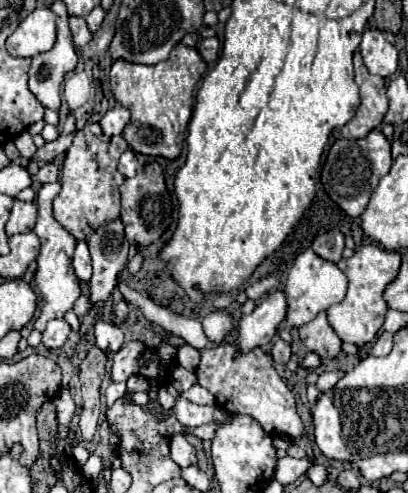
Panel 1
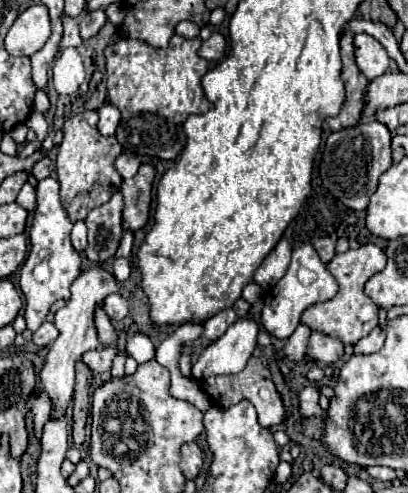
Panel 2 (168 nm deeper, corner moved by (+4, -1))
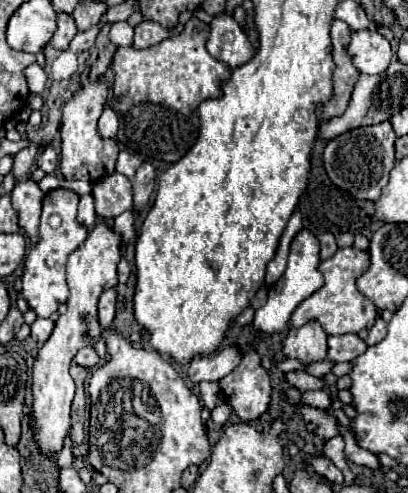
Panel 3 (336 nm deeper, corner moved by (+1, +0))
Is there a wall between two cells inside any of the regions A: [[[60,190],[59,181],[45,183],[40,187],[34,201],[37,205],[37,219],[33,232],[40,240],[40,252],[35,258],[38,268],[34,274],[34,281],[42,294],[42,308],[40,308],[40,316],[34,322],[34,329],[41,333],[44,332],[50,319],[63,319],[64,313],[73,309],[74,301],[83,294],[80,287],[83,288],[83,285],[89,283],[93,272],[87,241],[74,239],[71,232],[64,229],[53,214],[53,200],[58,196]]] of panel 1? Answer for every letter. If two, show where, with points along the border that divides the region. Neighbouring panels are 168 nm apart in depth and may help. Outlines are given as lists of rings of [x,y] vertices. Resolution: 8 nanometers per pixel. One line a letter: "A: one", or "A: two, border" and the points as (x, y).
A: two, border (77, 241), (71, 256), (71, 263), (75, 276), (83, 284)

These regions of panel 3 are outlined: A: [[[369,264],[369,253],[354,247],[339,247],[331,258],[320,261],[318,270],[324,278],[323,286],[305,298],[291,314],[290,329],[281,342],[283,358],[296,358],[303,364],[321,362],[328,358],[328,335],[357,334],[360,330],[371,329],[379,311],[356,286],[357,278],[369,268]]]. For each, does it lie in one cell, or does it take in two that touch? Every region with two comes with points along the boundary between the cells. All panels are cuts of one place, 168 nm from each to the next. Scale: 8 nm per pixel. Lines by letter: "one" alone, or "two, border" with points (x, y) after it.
A: two, border (290, 328), (293, 326), (298, 327), (314, 319), (328, 334)

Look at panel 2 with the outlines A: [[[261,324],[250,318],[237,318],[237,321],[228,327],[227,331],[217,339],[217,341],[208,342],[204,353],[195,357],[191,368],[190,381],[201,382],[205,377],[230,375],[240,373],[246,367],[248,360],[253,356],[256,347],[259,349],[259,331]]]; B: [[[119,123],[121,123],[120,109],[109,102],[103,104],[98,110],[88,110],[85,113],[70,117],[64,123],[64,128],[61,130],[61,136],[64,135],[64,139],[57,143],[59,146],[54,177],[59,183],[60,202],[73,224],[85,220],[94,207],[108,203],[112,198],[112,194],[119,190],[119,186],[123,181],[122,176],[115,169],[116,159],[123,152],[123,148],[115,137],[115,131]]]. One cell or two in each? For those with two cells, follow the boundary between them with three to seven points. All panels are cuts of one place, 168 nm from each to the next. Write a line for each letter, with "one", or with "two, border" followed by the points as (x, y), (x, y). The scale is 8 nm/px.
A: one
B: two, border (97, 110), (97, 130), (103, 135), (114, 136)

